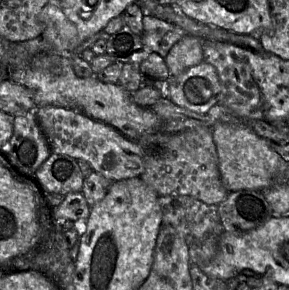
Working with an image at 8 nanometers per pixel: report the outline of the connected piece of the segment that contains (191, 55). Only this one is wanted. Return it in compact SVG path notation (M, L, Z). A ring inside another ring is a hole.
M185 36L179 40L168 52L165 63L170 77L178 76L187 69L204 61L203 40L195 36Z

